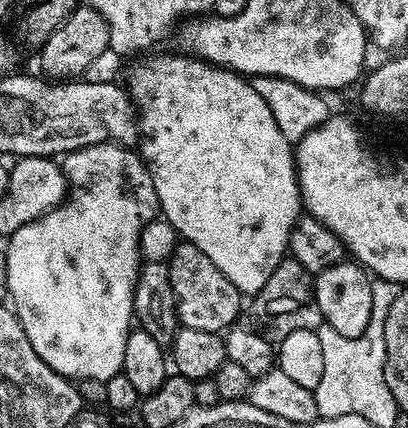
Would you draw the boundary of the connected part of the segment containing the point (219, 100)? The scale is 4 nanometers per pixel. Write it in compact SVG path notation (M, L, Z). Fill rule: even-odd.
M184 52L157 53L154 57L142 56L142 61L129 73L127 88L129 96L133 98L137 106L137 127L139 130L139 156L149 166L149 173L155 183L157 192L157 204L159 213L169 226L177 232L178 238L192 243L231 279L231 283L242 295L260 294L265 288L267 279L286 260L289 253L289 236L295 227L298 217L303 213L303 202L301 199L301 187L297 182L297 162L295 160L295 149L289 140L279 131L279 123L275 123L275 115L271 115L271 107L259 99L255 92L252 80L246 79L242 74L233 72L221 65L213 65L209 61L203 61L196 55L186 55Z

